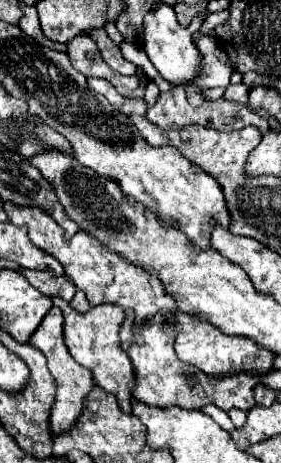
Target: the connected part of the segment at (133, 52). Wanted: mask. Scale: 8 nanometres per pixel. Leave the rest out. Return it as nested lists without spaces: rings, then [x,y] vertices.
[[[123,41],[123,43],[119,45],[119,49],[121,49],[121,55],[123,55],[127,61],[135,63],[137,67],[141,67],[141,69],[145,71],[145,75],[147,75],[153,83],[157,83],[157,87],[159,87],[161,91],[169,91],[171,87],[175,87],[173,83],[167,83],[167,81],[159,75],[159,71],[155,71],[155,67],[153,67],[151,61],[145,57],[145,51],[143,51],[141,47],[135,47],[135,45],[131,45],[129,41]]]

